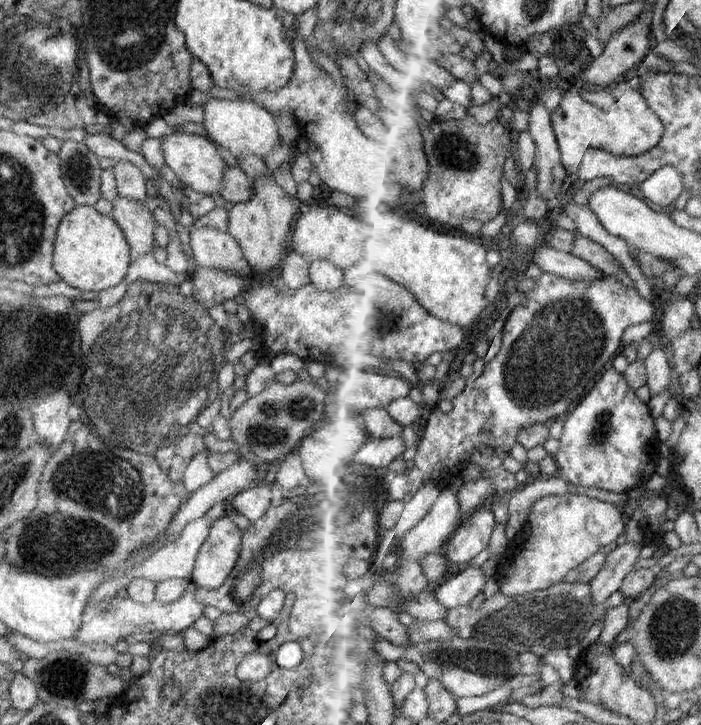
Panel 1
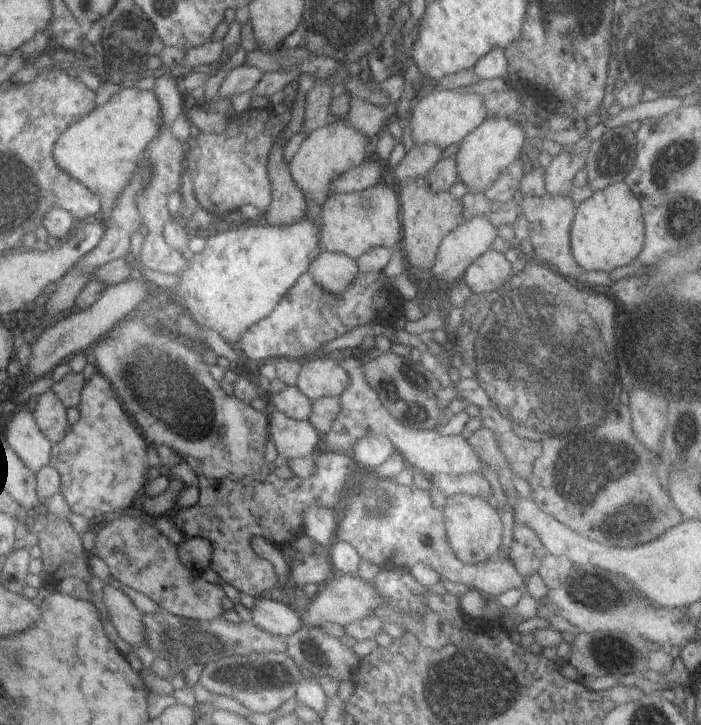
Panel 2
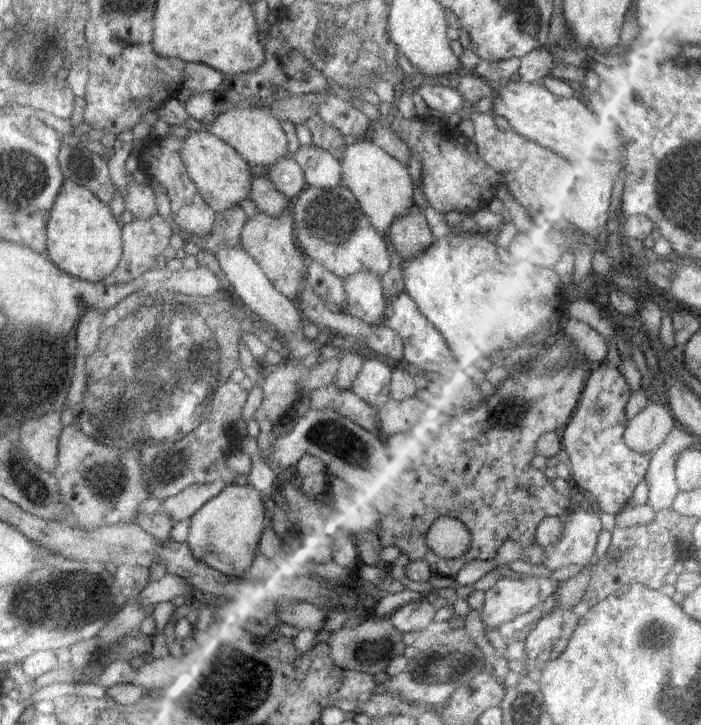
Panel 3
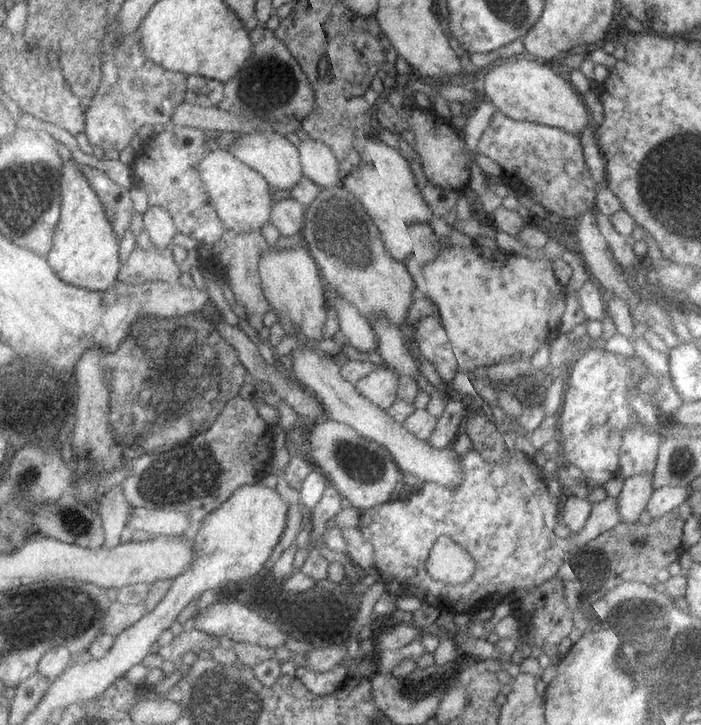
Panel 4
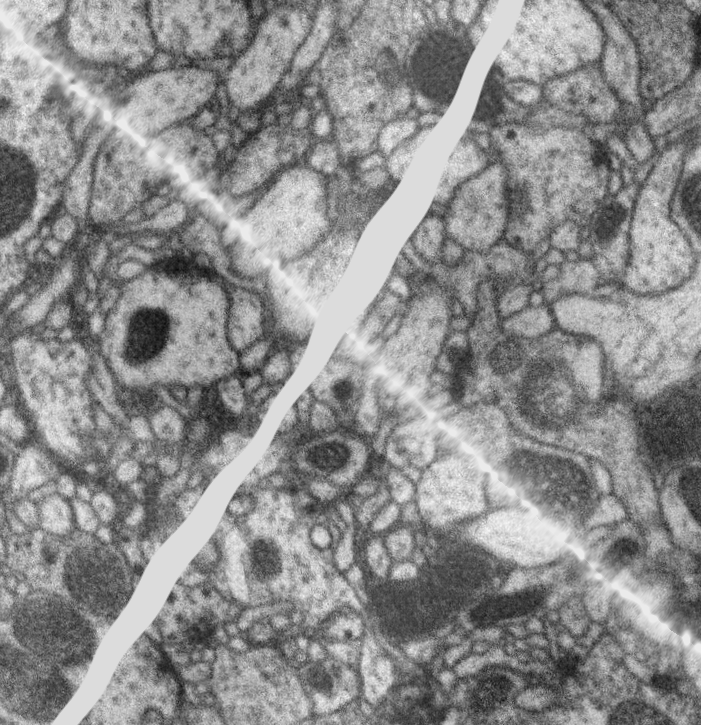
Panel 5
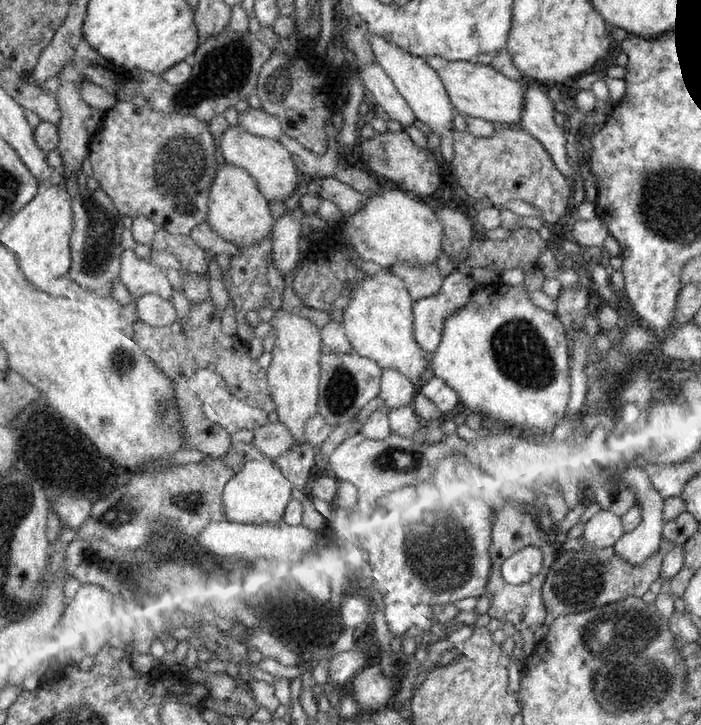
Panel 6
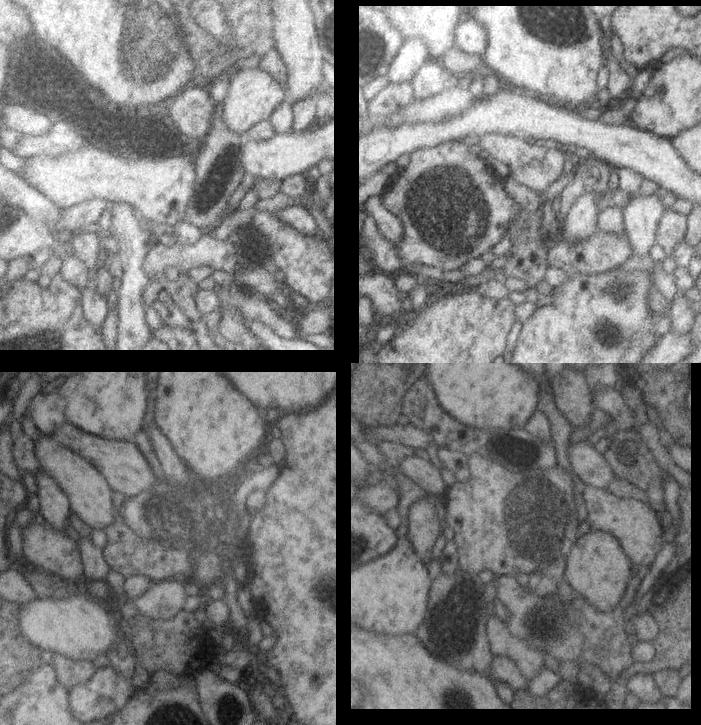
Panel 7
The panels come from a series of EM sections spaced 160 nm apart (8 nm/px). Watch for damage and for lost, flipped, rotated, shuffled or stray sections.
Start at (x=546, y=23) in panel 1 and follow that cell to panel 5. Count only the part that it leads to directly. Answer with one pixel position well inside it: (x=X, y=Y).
(x=196, y=7)

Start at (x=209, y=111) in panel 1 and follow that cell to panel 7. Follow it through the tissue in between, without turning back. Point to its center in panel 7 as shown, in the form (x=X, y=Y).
(x=634, y=523)

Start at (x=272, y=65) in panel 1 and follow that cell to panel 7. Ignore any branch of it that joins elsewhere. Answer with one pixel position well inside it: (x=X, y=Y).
(x=475, y=383)

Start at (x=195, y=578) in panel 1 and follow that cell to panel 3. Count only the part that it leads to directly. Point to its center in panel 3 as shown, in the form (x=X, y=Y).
(x=225, y=532)

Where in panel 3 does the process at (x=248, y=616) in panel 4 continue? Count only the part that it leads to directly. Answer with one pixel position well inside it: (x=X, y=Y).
(x=303, y=616)

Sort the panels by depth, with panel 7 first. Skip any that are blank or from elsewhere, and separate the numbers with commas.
7, 6, 5, 4, 3, 2, 1

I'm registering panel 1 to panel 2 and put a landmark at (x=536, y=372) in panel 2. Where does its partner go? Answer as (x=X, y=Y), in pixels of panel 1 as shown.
(x=155, y=393)

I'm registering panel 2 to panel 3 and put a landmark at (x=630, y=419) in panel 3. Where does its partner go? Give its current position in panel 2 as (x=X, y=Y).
(x=74, y=424)

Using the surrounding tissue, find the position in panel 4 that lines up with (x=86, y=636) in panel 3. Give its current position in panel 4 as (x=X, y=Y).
(x=97, y=644)

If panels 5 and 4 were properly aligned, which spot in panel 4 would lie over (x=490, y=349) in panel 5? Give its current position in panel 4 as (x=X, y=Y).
(x=236, y=349)

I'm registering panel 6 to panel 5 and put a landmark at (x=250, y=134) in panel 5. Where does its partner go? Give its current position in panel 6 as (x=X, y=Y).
(x=422, y=133)

